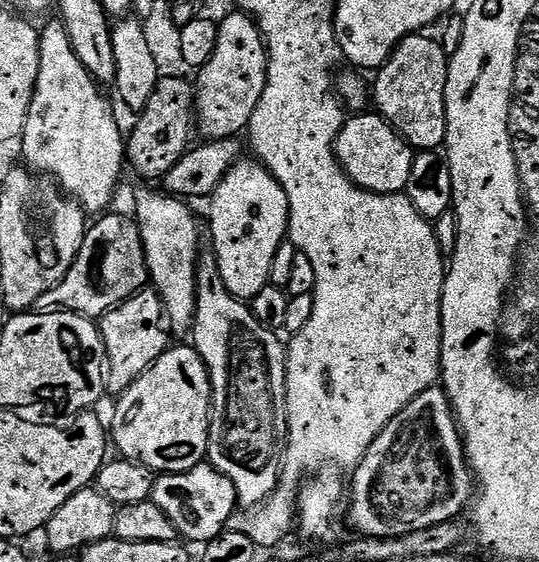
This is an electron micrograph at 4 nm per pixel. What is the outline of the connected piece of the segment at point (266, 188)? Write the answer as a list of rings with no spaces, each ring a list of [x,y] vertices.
[[[241,159],[218,183],[208,209],[216,270],[233,297],[251,299],[270,284],[268,276],[278,247],[288,235],[286,191],[258,159]]]

